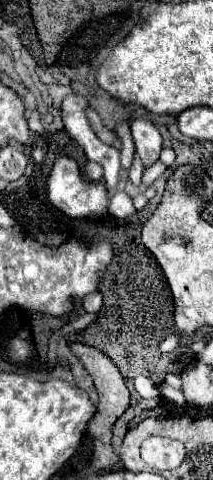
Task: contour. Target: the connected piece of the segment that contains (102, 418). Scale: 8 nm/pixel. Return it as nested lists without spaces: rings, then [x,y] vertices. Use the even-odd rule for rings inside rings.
[[[73,343],[71,345],[71,351],[83,363],[83,367],[87,369],[87,373],[93,377],[95,387],[97,387],[97,393],[99,393],[99,407],[97,407],[97,413],[93,415],[93,419],[89,423],[89,435],[95,437],[95,439],[101,439],[101,441],[109,443],[111,441],[111,427],[113,427],[113,423],[129,407],[129,391],[125,387],[125,381],[123,381],[119,369],[117,369],[117,365],[105,353],[101,353],[99,349],[89,347],[89,345],[81,345],[81,343]]]

